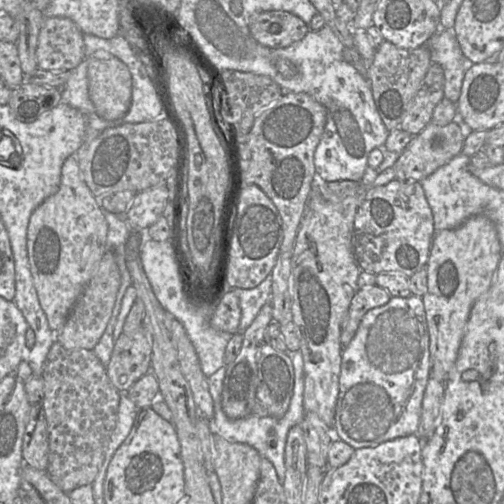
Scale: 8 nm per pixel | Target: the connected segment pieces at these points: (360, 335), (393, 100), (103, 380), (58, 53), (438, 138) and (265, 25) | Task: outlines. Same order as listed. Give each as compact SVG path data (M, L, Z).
M415 295L406 298L391 296L386 304L366 312L355 335L343 348L339 394L331 429L340 440L354 449L375 447L397 437L416 434L422 399L430 375L429 332L423 299Z
M383 41L377 48L373 60L369 62L368 81L377 110L389 131L399 128L431 65L428 46L405 49L389 41Z
M55 341L44 361L41 375L49 450L46 473L65 493L92 485L117 422L121 393L110 383L106 367L93 350L67 349Z
M46 17L36 48L37 67L45 71L70 71L84 59L81 29L65 17Z
M454 121L446 125L430 122L420 133L413 136L400 154L394 165L396 178L401 181L422 181L459 155L462 152L464 142L465 137L461 127Z
M273 10L254 14L249 22L252 37L268 48L286 48L302 40L309 26L296 15Z

